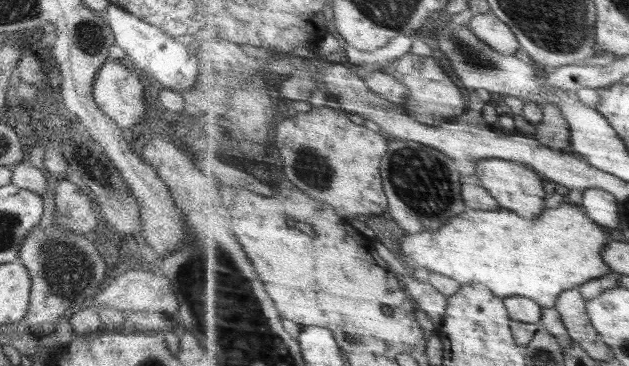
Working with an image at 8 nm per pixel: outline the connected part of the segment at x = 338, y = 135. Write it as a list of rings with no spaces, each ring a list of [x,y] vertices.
[[[313,107],[311,111],[300,112],[287,120],[279,120],[275,125],[277,130],[277,146],[281,150],[285,162],[286,176],[297,188],[313,198],[323,202],[331,202],[334,210],[347,220],[354,220],[355,216],[363,214],[383,214],[390,211],[390,199],[384,186],[382,176],[382,160],[390,152],[391,137],[383,133],[370,130],[367,124],[356,124],[349,115],[339,114],[330,107]]]

